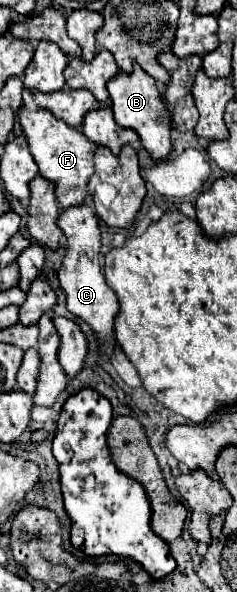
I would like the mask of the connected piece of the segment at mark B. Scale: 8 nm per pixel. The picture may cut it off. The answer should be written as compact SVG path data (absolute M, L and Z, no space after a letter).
M134 67L132 73L124 73L120 71L118 77L110 79L108 83L108 93L110 93L110 101L112 101L112 111L114 111L114 119L122 125L122 127L130 127L140 135L142 147L154 157L166 157L172 149L172 127L170 127L170 115L166 111L166 105L160 97L160 91L156 87L156 81L146 75L146 71L142 71L140 67Z

